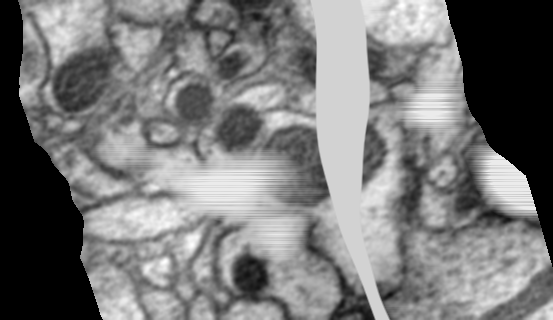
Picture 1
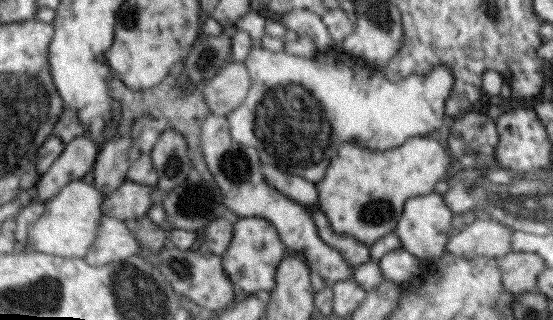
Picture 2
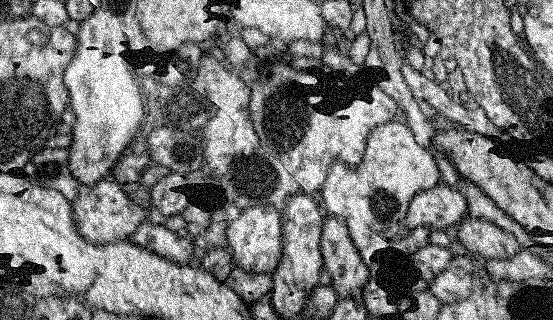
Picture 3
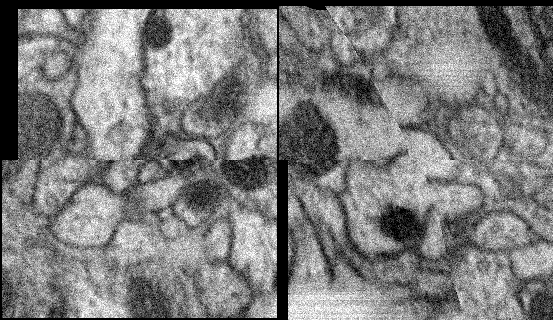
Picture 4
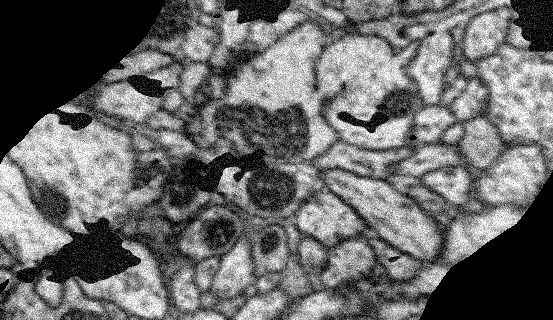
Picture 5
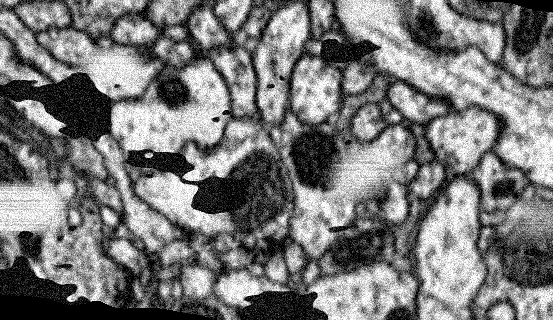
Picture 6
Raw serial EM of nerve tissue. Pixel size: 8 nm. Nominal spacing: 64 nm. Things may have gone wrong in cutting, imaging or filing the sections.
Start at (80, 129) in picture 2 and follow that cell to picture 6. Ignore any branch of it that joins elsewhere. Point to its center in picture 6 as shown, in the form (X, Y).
(486, 233)

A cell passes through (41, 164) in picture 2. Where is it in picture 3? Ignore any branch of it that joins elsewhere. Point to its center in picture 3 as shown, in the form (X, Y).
(62, 141)

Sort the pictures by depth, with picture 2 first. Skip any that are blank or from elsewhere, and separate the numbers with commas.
2, 1, 4, 5, 6, 3

